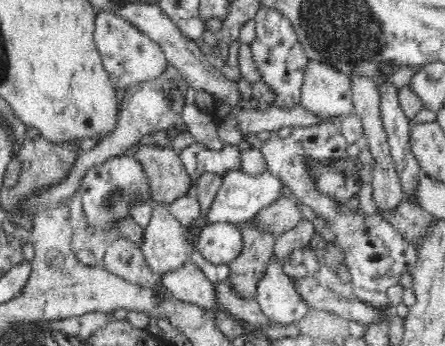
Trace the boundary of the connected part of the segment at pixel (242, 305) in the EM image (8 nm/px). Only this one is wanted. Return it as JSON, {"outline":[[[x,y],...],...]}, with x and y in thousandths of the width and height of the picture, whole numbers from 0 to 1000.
{"outline":[[[512,803],[483,818],[479,827],[483,827],[488,847],[490,896],[510,916],[524,916],[569,942],[613,934],[591,908],[578,864],[546,867],[528,850]]]}

